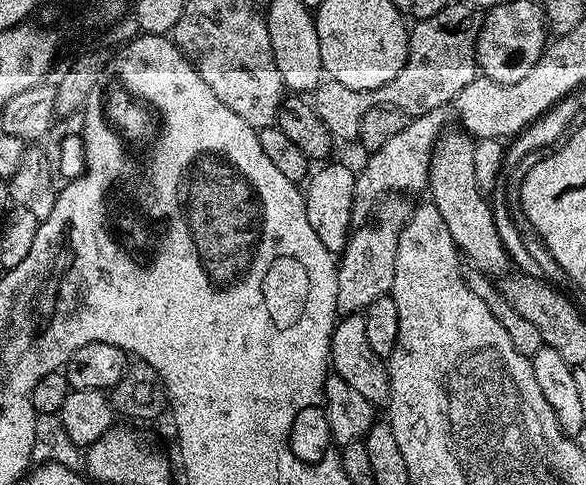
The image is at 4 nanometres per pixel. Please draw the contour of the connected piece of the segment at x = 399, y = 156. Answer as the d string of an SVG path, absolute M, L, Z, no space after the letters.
M445 108L431 110L422 116L410 119L408 126L400 134L393 135L383 146L372 149L369 161L363 170L357 173L355 182L355 201L358 209L376 205L390 194L424 193L429 187L429 163L433 157L433 147L437 139L446 131Z

